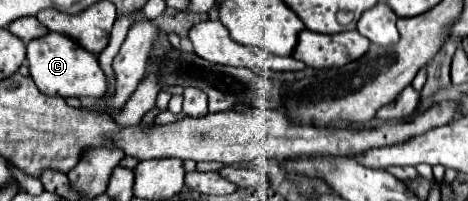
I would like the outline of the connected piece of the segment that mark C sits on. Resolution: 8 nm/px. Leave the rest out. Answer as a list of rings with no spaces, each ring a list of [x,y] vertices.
[[[47,33],[47,37],[39,37],[27,43],[27,61],[29,73],[35,85],[45,95],[59,95],[59,97],[103,97],[107,93],[107,79],[101,71],[97,57],[77,45],[73,39],[61,33]]]

